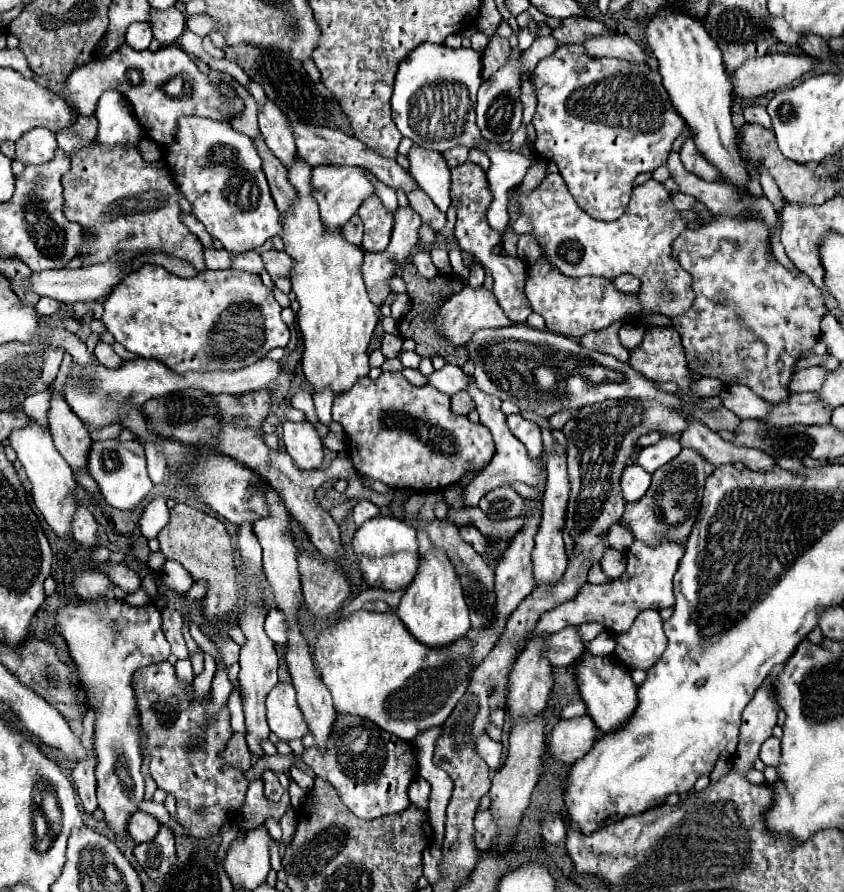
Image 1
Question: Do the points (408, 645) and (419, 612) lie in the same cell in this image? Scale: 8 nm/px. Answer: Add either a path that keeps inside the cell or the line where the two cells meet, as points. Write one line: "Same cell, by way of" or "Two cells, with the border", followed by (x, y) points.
Two cells, with the border (396, 611), (398, 618), (404, 623), (410, 634), (420, 642), (426, 643), (426, 646), (434, 648), (445, 646), (455, 642), (463, 635), (467, 635)

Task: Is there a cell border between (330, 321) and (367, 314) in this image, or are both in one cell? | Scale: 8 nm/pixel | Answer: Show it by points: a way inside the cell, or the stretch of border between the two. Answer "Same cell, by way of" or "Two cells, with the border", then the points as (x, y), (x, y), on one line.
Same cell, by way of (349, 317)

